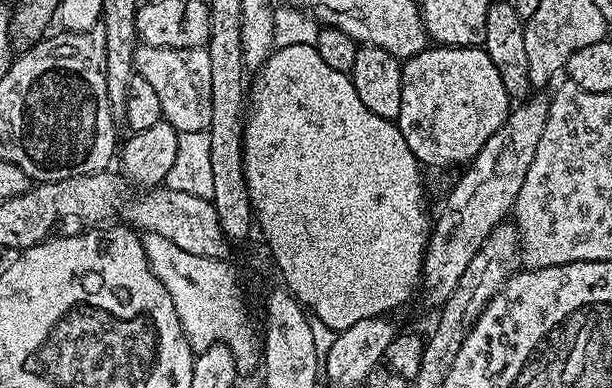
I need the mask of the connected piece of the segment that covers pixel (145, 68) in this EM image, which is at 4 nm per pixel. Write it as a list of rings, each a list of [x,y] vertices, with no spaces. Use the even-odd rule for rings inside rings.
[[[142,44],[134,50],[134,66],[144,82],[152,82],[152,90],[156,90],[156,98],[160,98],[162,119],[176,131],[204,132],[209,129],[212,114],[212,69],[205,48],[153,48],[150,44]]]

